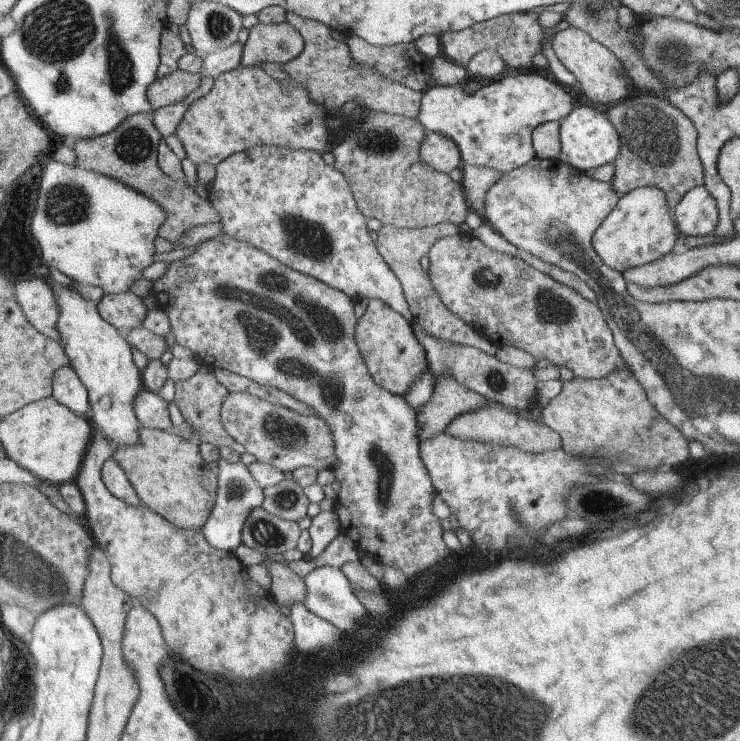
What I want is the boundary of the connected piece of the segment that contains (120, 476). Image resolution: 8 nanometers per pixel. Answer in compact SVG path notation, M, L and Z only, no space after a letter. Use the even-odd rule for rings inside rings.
M114 458L105 462L102 477L110 491L127 504L138 507L144 505L139 493L133 488L133 483L129 480L127 473Z

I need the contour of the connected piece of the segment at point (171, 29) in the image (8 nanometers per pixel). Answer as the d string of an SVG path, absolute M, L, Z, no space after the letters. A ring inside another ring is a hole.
M167 23L162 34L161 61L158 70L159 76L168 75L180 68L180 58L185 56L190 49L181 40L179 28L176 24Z

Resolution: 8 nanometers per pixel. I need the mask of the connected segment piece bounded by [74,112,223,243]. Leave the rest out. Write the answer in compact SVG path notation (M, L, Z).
M155 112L132 114L119 123L111 132L94 139L78 139L75 143L77 165L99 171L104 175L115 177L144 193L157 199L166 210L166 222L160 229L159 236L167 241L179 242L189 230L197 226L207 226L220 222L223 217L218 213L209 198L204 199L194 188L175 181L159 168L159 142L161 133L154 121Z

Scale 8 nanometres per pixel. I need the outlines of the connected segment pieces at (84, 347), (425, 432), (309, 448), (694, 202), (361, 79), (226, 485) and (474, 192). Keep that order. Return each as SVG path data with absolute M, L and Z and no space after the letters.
M50 282L53 288L56 290L56 295L58 296L58 303L62 308L62 316L58 322L58 329L60 330L61 344L66 348L67 354L70 356L70 364L74 366L74 369L77 371L77 374L81 377L81 380L85 383L85 386L88 388L90 399L92 402L92 422L95 424L95 427L98 427L104 435L112 442L112 447L117 450L117 447L130 447L137 446L142 444L142 434L140 431L143 426L138 418L136 413L135 403L136 399L145 391L145 382L142 372L138 369L136 360L133 360L133 352L131 352L132 344L127 340L126 336L121 334L121 331L118 328L115 328L110 322L107 322L106 319L102 317L102 314L99 312L98 305L94 302L88 301L83 298L83 295L79 292L79 288L76 288L75 291L69 290L69 288L63 288L63 286L58 285L57 283Z
M448 374L437 383L433 398L420 408L418 414L420 444L421 441L430 441L441 433L445 433L458 416L483 409L489 402L497 404L462 385L451 374Z
M245 391L230 393L227 402L224 402L222 413L223 424L226 426L227 432L244 446L246 452L252 454L257 461L272 464L286 475L292 474L301 467L335 470L340 463L331 427L325 419L317 414L313 416L301 414L290 408L271 404L271 402Z
M695 187L674 208L678 227L685 237L711 237L718 223L718 210L705 187Z
M289 12L287 22L303 36L305 48L301 55L283 65L283 70L295 81L302 82L309 91L314 104L323 106L325 112L341 110L347 100L357 99L359 106L374 110L375 113L389 113L417 119L422 108L421 91L416 91L380 75L376 69L357 65L345 39L335 34L324 22L316 21Z
M224 459L221 460L221 468L218 469L218 484L219 502L201 529L211 548L234 552L244 542L243 531L247 517L252 510L263 504L265 488L257 482L250 468L243 462L231 463Z
M464 165L461 169L463 171L461 183L466 190L467 198L473 210L479 212L486 220L484 208L487 193L501 177L504 177L504 174L495 169L473 165Z

